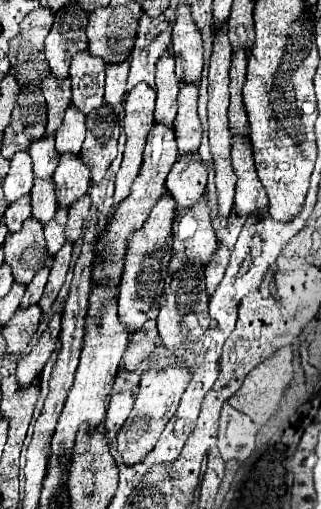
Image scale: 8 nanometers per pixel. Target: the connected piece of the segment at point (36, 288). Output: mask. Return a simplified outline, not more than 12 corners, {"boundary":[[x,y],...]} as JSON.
{"boundary":[[39,269],[27,285],[21,307],[39,303],[49,269]]}

